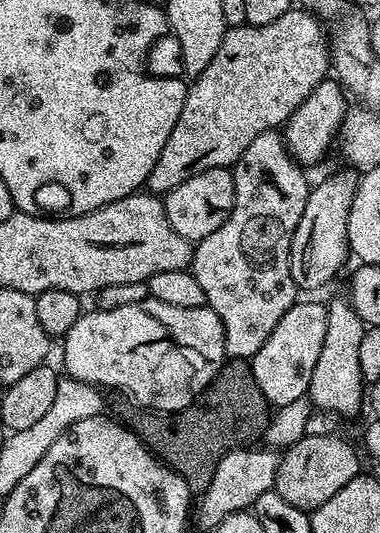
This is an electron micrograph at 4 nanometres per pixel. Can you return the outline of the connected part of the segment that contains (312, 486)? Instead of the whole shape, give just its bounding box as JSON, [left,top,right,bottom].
[274,432,361,512]

